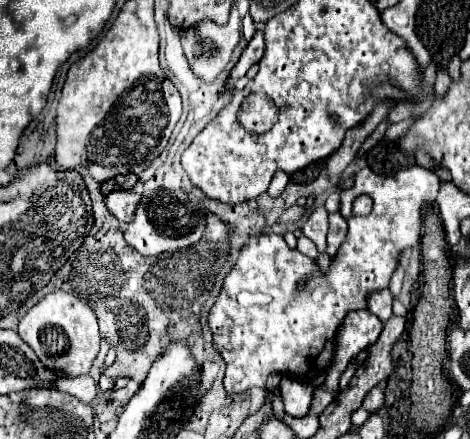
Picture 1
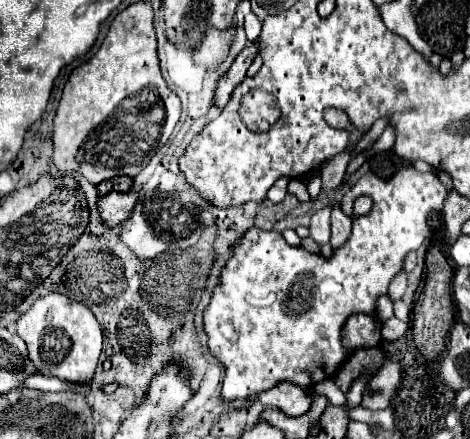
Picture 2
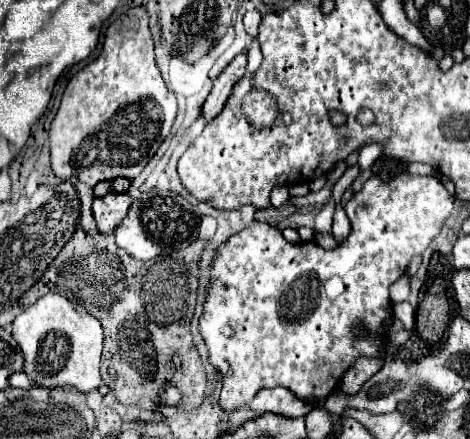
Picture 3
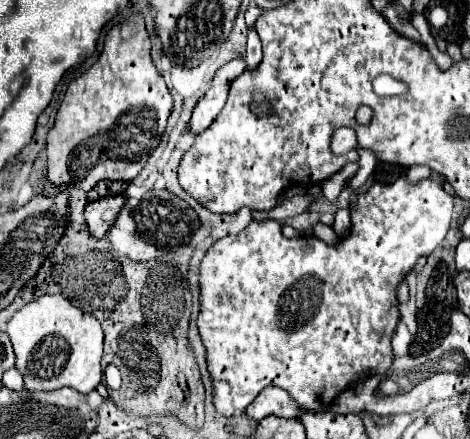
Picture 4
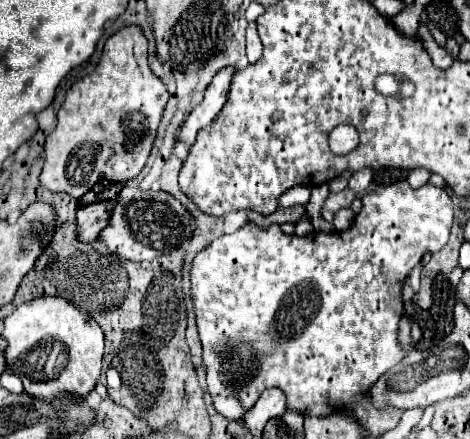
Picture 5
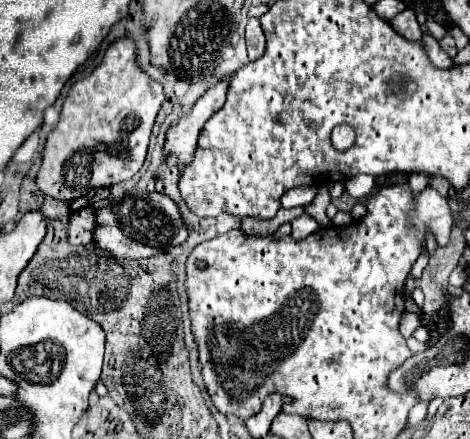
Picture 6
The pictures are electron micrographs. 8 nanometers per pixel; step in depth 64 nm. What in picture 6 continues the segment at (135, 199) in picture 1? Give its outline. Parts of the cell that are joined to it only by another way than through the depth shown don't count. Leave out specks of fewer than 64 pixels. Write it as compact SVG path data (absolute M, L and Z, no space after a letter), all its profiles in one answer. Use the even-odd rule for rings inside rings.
M94 206L80 208L70 216L70 226L68 226L68 236L70 244L74 246L84 246L94 240L94 228L96 228L96 214L98 210Z

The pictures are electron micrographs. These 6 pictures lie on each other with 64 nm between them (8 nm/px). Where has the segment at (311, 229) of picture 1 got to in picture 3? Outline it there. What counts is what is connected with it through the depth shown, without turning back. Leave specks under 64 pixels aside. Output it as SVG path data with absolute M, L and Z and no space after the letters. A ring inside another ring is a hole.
M331 198L330 202L316 214L316 224L314 224L314 232L316 234L330 234L330 226L333 223L334 212L335 202Z

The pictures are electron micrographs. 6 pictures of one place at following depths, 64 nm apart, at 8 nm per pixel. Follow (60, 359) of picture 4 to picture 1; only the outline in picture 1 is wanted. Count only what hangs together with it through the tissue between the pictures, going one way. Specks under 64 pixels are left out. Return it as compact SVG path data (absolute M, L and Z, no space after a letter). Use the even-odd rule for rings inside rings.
M62 290L44 296L36 306L32 306L20 320L18 334L36 352L36 356L40 356L46 368L64 370L70 376L88 374L100 346L98 320L94 310L80 298Z

